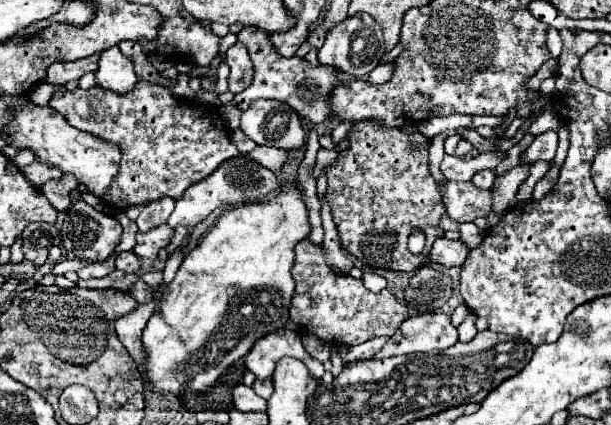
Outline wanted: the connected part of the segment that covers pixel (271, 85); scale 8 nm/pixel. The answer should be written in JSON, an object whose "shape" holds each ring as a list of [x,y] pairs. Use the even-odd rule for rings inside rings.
{"shape":[[[245,26],[239,34],[237,34],[239,42],[243,42],[249,50],[249,56],[253,60],[253,66],[255,66],[255,78],[253,78],[253,84],[243,90],[241,94],[235,94],[233,98],[233,104],[237,110],[247,110],[247,106],[251,106],[255,100],[259,98],[269,98],[269,100],[279,100],[279,102],[285,102],[289,104],[297,114],[299,118],[307,120],[309,124],[321,124],[325,120],[329,120],[333,116],[331,112],[331,94],[335,90],[335,86],[339,86],[339,70],[337,68],[331,68],[331,66],[323,66],[323,64],[317,64],[317,66],[311,66],[305,58],[299,58],[299,56],[291,56],[291,58],[283,58],[275,46],[271,44],[269,40],[269,34],[255,28],[255,26]]]}

